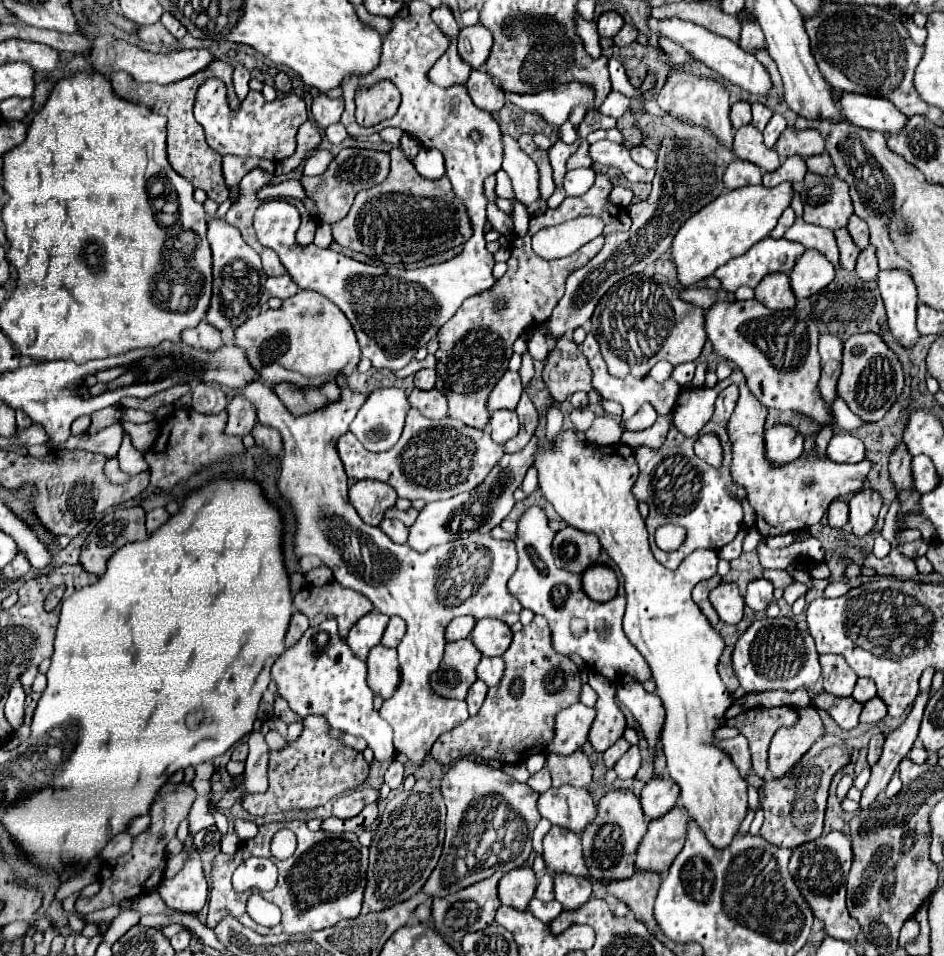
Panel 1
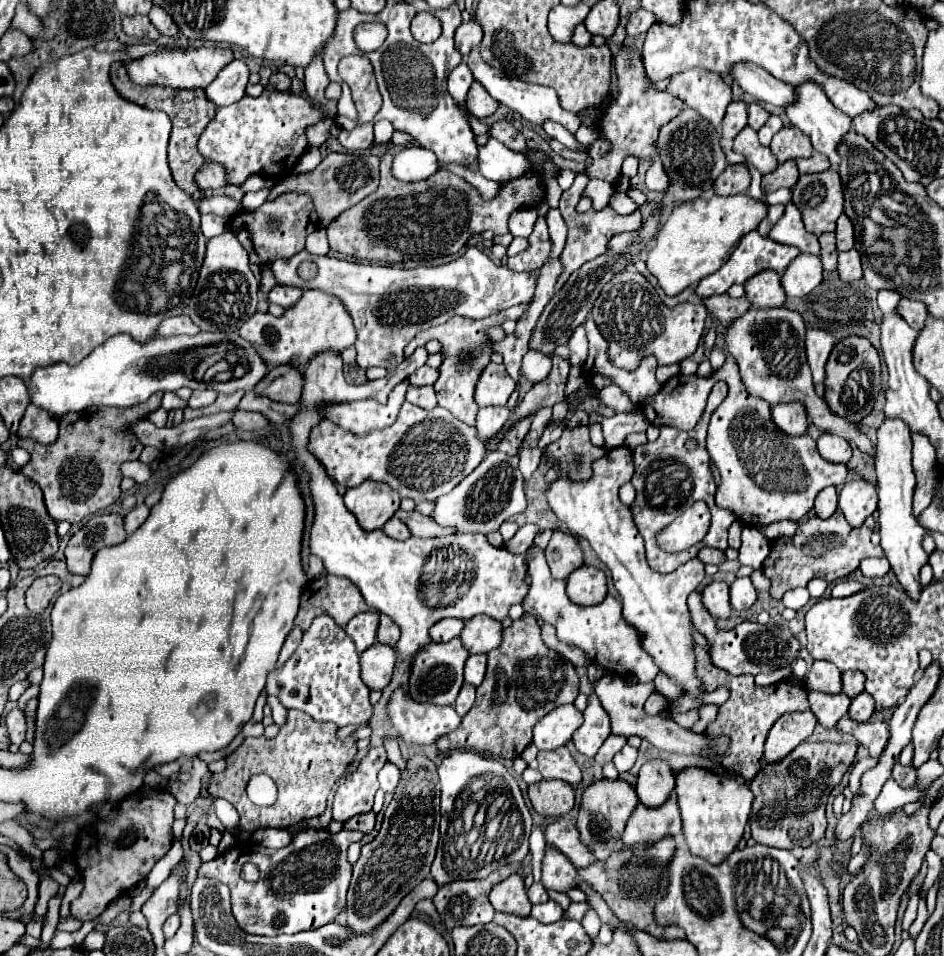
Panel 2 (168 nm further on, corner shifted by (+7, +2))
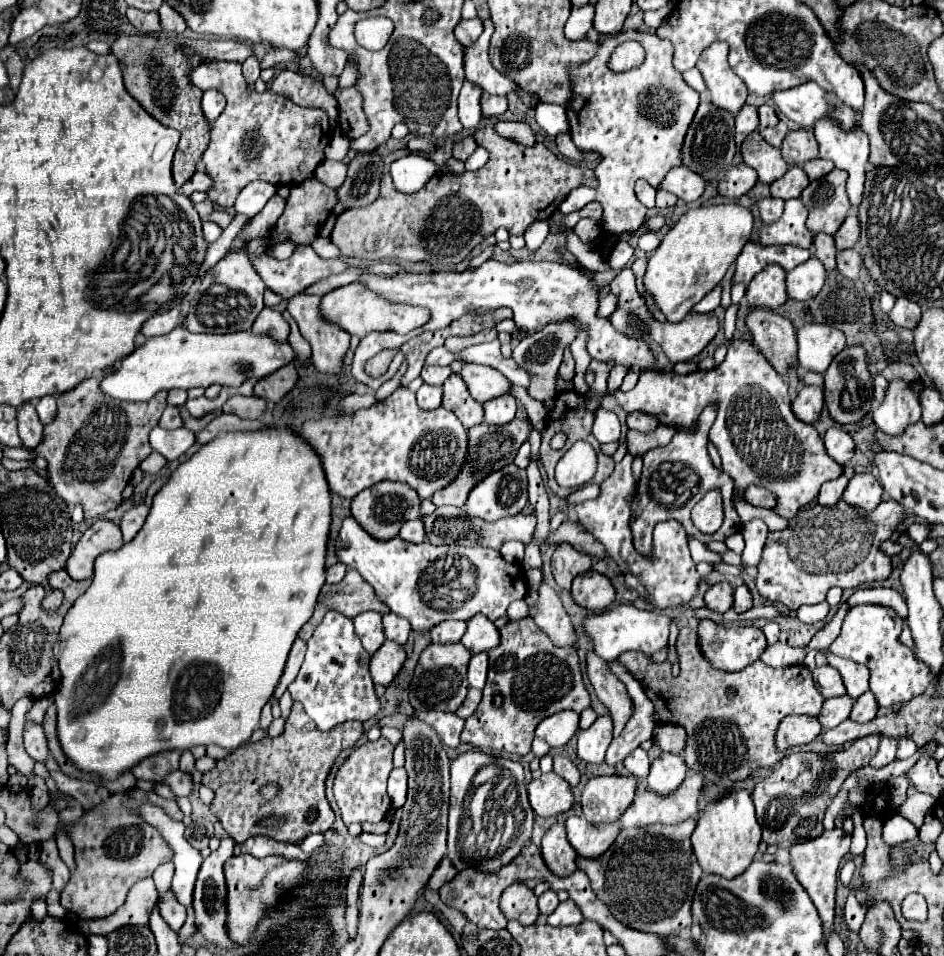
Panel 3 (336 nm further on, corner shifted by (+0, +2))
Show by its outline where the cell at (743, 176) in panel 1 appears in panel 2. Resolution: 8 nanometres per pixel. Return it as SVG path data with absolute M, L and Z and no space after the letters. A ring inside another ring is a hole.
M729 164L715 180L715 192L721 196L741 194L749 188L751 174L747 164Z

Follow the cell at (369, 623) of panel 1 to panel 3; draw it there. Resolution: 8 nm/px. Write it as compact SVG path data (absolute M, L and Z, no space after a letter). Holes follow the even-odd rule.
M362 612L354 618L356 634L360 636L368 654L374 654L386 640L382 632L382 614L378 612Z

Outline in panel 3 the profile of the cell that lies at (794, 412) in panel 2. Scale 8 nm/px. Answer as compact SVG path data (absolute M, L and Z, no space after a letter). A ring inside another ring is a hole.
M802 386L800 392L796 394L794 402L792 402L792 410L794 414L806 422L812 424L818 420L820 410L824 406L824 398L822 398L822 386Z

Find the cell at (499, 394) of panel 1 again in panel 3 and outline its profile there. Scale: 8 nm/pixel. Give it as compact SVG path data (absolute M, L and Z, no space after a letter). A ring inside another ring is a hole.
M464 364L464 368L460 370L460 376L466 382L470 396L480 404L486 400L492 400L494 396L508 394L510 382L506 380L506 376L502 376L494 368L486 368L478 364Z

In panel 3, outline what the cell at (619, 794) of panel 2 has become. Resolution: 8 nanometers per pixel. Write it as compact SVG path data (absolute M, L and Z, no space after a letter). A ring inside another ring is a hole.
M596 776L582 790L582 812L592 824L616 822L636 792L634 776Z

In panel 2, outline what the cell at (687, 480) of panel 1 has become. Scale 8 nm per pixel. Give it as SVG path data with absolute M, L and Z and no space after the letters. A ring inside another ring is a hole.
M717 382L709 394L707 400L707 408L699 420L699 424L689 430L689 432L681 432L673 426L663 426L661 434L655 442L647 442L641 444L633 450L633 458L635 458L635 474L631 478L631 484L637 490L637 498L631 506L633 512L633 520L637 524L637 530L641 532L641 536L645 538L645 550L647 550L647 562L653 570L657 572L673 572L677 566L685 564L689 558L693 558L701 548L719 548L719 550L727 550L727 530L729 526L735 522L735 514L731 510L719 508L715 504L715 480L713 480L713 472L711 472L711 456L707 452L705 446L705 436L707 436L707 424L709 418L713 414L713 410L725 400L727 396L727 384ZM687 438L695 438L697 440L697 448L695 450L687 450L685 448L685 440ZM703 500L707 502L709 510L711 510L711 526L707 536L693 548L687 548L683 552L663 552L659 550L659 546L655 544L655 532L659 528L665 528L671 520L675 520L679 514L683 514L693 502Z

